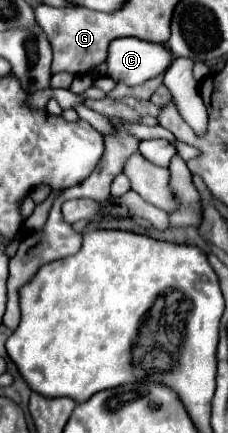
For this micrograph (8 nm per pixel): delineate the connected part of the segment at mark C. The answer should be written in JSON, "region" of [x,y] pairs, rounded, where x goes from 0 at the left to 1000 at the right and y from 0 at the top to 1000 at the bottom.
{"region":[[[531,85],[478,104],[469,173],[548,196],[618,196],[706,169],[750,145],[750,122],[706,99],[601,85]]]}

